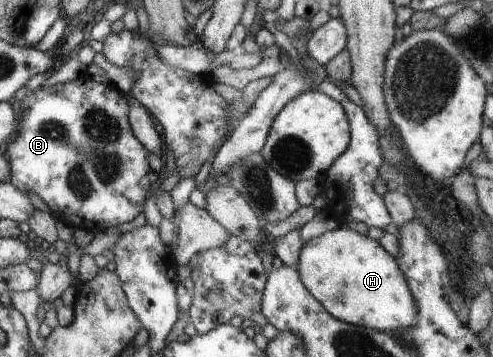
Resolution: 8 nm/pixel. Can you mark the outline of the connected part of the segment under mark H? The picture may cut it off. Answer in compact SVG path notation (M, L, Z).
M345 225L326 231L300 247L295 269L300 274L301 283L320 300L329 315L345 323L373 329L373 331L401 331L417 323L416 300L409 291L408 280L400 272L399 264L389 255L377 240L361 235Z

